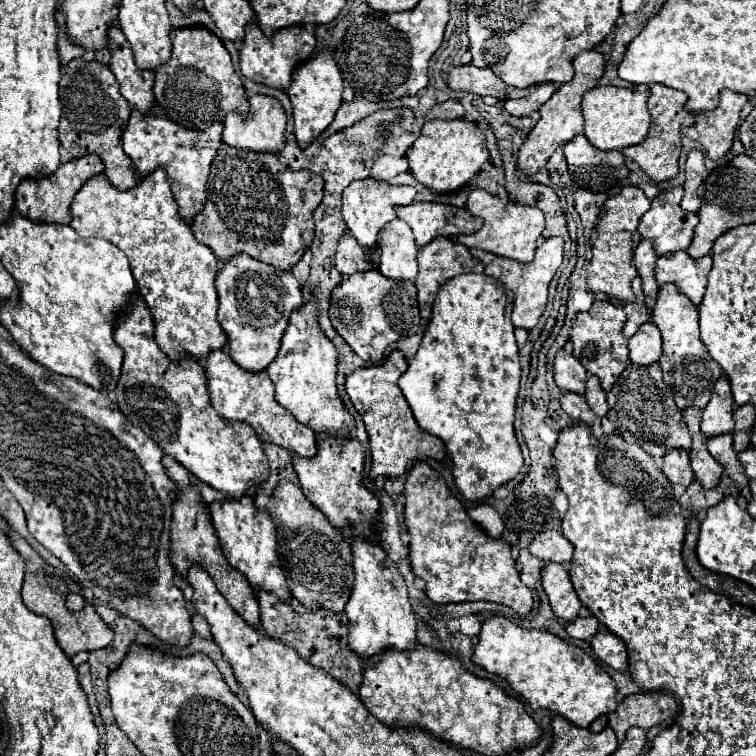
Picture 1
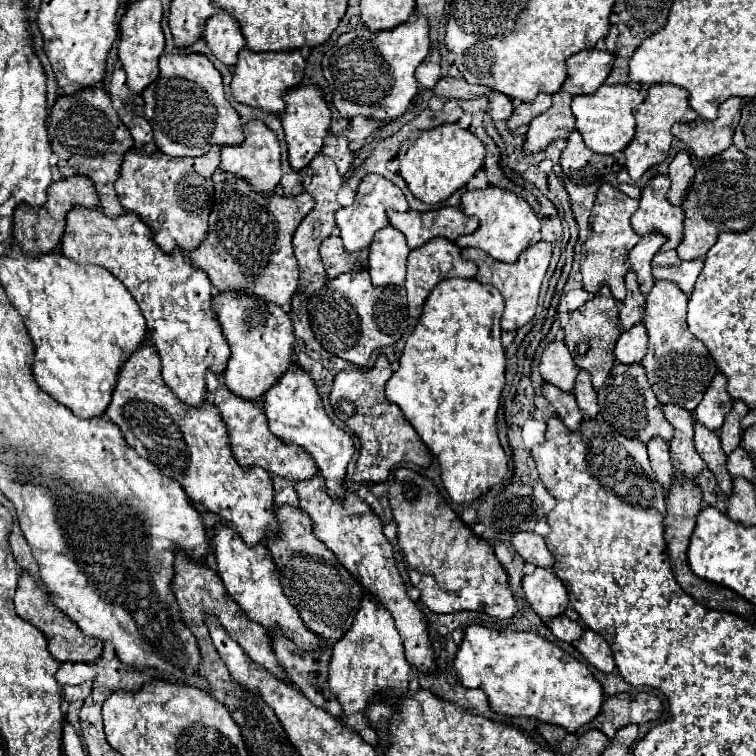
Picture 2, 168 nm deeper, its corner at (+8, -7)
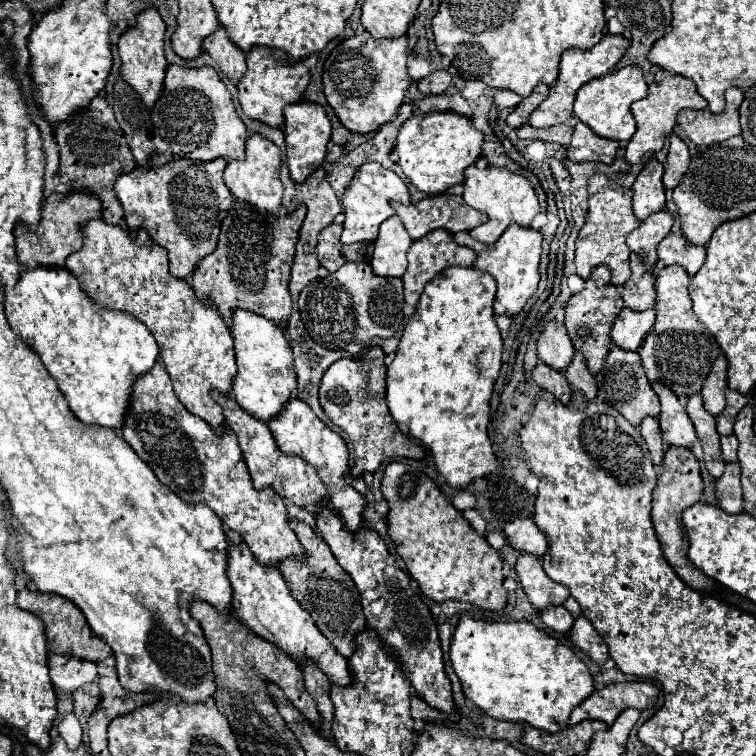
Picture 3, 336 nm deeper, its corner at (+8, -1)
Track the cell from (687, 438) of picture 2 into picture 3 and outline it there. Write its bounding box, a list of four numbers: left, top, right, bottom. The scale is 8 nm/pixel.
[652,381,698,447]

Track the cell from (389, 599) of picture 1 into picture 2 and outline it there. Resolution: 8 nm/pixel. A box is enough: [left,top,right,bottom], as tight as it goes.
[328,591,410,747]

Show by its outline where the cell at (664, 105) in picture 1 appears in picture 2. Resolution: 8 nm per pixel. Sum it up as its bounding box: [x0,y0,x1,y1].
[624,85,698,181]

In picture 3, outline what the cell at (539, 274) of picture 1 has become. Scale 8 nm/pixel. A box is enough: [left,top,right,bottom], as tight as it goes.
[454,225,542,317]

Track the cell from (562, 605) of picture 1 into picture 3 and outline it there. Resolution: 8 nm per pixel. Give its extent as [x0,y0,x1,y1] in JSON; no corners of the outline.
[516,555,570,609]

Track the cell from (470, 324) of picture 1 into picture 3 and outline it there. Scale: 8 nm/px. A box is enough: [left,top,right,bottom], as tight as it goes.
[386,267,502,489]

